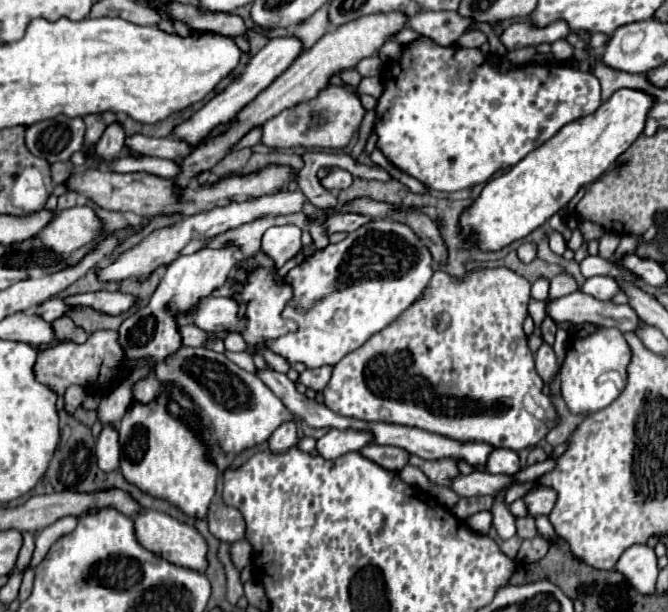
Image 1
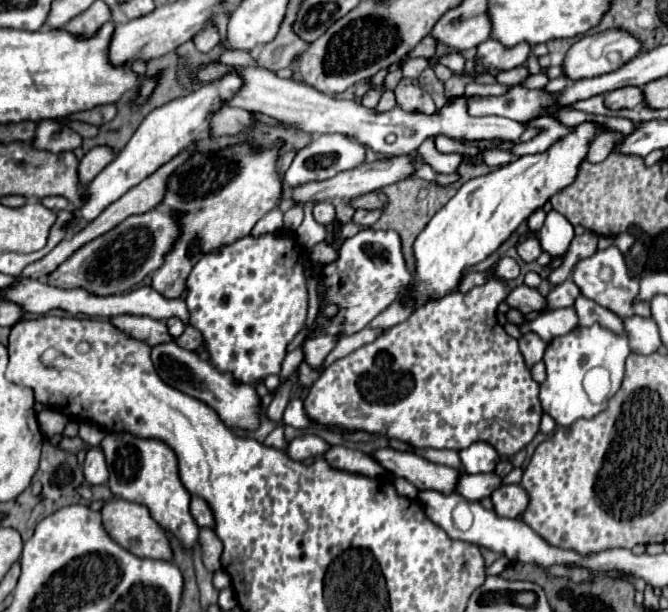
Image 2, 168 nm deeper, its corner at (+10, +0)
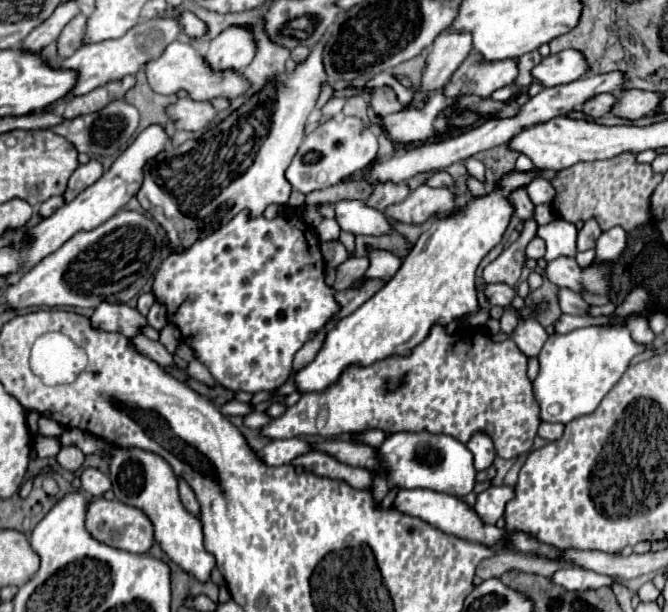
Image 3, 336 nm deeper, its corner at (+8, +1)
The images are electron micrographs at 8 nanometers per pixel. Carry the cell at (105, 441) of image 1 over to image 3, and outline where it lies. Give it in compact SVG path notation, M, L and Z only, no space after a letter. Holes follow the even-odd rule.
M86 468L80 476L82 490L92 496L102 496L106 490L110 490L110 478L98 468Z

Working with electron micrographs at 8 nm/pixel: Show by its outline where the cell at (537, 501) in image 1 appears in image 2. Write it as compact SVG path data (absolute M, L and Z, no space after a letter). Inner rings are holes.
M502 485L490 495L494 513L500 517L520 517L528 505L528 495L520 485Z

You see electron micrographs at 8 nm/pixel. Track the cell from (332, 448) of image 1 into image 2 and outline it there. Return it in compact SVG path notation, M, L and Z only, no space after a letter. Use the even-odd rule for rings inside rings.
M302 435L288 443L286 455L294 461L304 461L308 457L320 457L330 445L316 435Z

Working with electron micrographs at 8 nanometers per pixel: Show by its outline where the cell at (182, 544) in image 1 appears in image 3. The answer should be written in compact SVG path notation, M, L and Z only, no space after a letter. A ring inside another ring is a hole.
M98 498L98 500L90 502L88 512L86 512L86 528L96 540L100 540L108 546L120 548L120 550L136 552L136 554L150 552L150 548L154 544L154 528L152 528L150 518L146 518L146 514L142 510L138 510L134 506L126 506L124 502L118 502L118 500Z

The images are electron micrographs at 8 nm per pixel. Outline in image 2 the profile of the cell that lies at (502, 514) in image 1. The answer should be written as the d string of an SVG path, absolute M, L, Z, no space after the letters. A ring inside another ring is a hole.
M460 473L458 483L456 483L456 493L462 495L464 499L470 501L480 501L482 497L490 497L490 493L502 485L502 479L496 473L488 475L470 475L470 473Z

